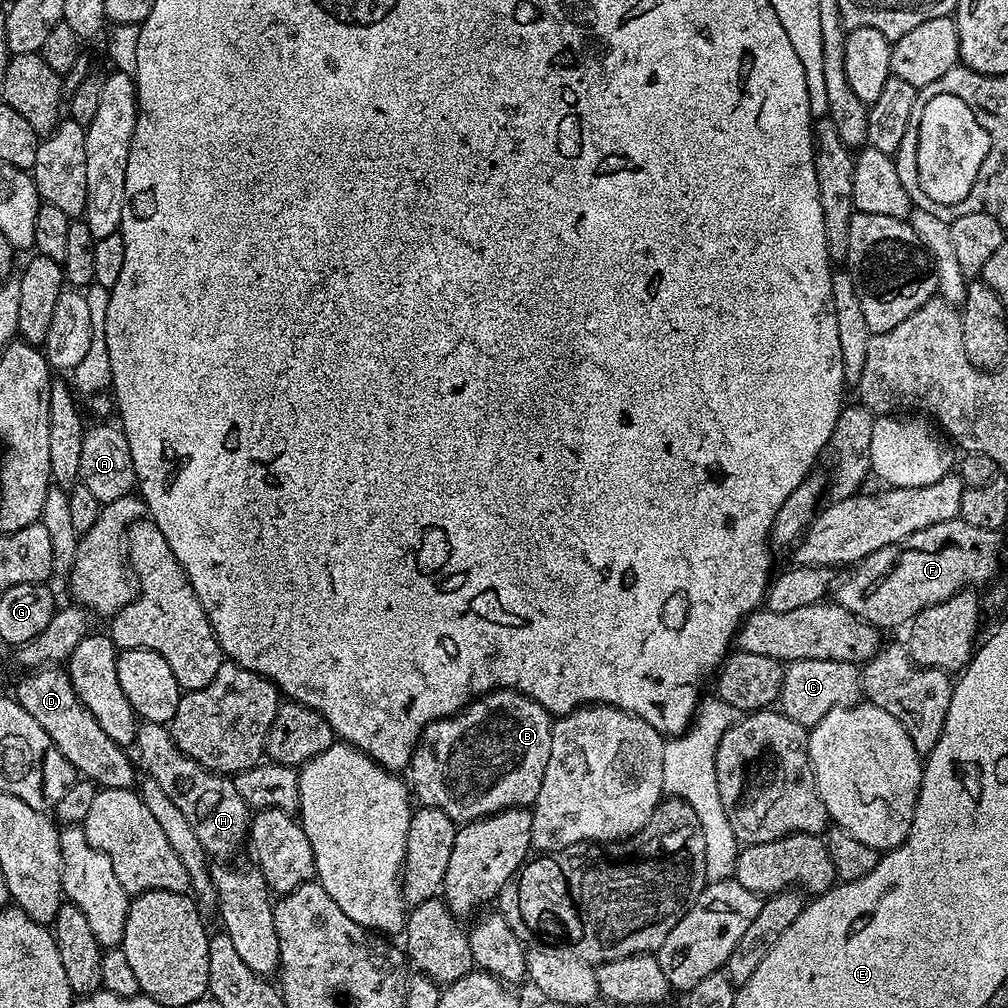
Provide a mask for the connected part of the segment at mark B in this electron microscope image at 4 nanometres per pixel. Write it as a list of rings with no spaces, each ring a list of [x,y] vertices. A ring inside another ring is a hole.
[[[498,688],[495,692],[487,692],[484,696],[478,696],[467,708],[459,711],[454,716],[445,716],[443,720],[435,720],[424,728],[424,734],[420,737],[420,743],[416,745],[412,753],[410,773],[410,792],[421,805],[442,810],[454,821],[457,826],[469,824],[475,820],[485,820],[493,816],[495,812],[504,812],[507,808],[523,808],[535,804],[538,798],[538,790],[542,790],[542,774],[546,774],[546,762],[550,762],[550,734],[552,733],[553,717],[538,702],[534,702],[526,694],[516,692],[512,688]]]

